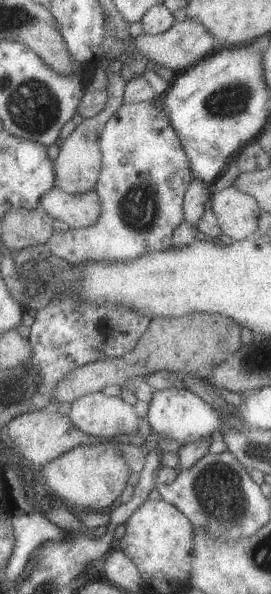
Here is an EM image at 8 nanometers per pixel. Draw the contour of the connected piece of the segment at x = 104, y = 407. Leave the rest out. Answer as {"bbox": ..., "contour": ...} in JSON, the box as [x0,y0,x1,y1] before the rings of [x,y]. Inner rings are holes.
{"bbox":[69,391,155,440],"contour":[[[101,391],[86,394],[72,402],[69,415],[71,420],[74,420],[74,423],[83,429],[83,432],[102,440],[115,440],[119,434],[123,434],[123,436],[143,434],[147,437],[155,431],[147,416],[140,417],[137,414],[134,405],[125,402],[119,396],[108,396]]]}

